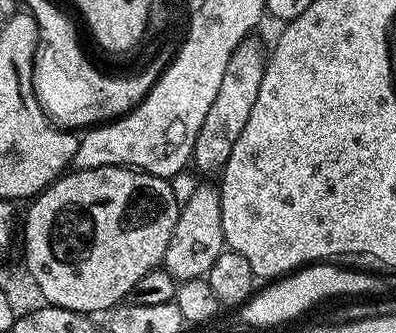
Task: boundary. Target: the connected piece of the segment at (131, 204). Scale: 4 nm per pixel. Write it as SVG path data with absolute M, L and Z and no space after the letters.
M95 168L69 171L45 188L27 208L23 263L34 276L36 291L43 294L51 307L104 314L116 308L131 293L142 274L163 265L181 205L174 198L171 183L163 176L151 176L135 168Z

